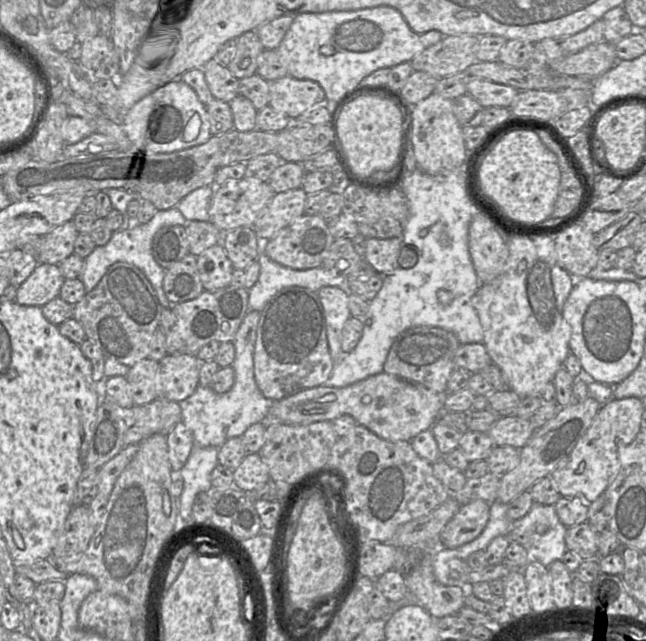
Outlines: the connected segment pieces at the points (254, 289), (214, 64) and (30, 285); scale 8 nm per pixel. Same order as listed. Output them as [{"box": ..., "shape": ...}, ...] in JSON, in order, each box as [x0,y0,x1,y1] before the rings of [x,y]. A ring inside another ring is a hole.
[{"box":[248,253,352,312],"shape":[[[260,253],[256,261],[259,263],[260,273],[256,283],[248,290],[250,310],[260,312],[280,290],[287,287],[302,287],[315,292],[322,287],[339,287],[348,295],[352,294],[346,276],[333,274],[322,267],[296,270],[272,261],[265,253]]]},{"box":[202,59,239,103],"shape":[[[212,59],[202,68],[205,80],[213,97],[229,103],[239,95],[239,79],[216,60]]]},{"box":[15,264,64,307],"shape":[[[38,264],[31,275],[17,287],[15,302],[23,306],[42,307],[59,296],[64,281],[58,265]]]}]

